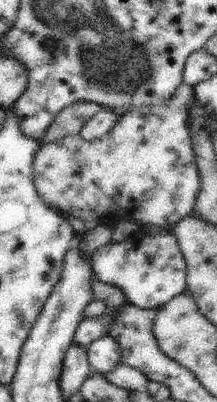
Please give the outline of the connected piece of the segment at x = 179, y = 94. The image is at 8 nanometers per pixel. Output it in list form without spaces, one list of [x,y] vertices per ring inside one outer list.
[[[180,84],[178,90],[174,92],[174,97],[167,101],[166,104],[142,106],[142,108],[134,108],[130,111],[121,111],[119,113],[118,122],[114,124],[114,128],[110,128],[110,132],[106,132],[98,140],[87,141],[79,134],[66,136],[62,140],[54,140],[54,142],[42,143],[34,158],[34,186],[38,196],[42,198],[50,210],[54,210],[68,220],[68,216],[82,220],[82,222],[93,228],[98,223],[115,226],[119,221],[126,220],[130,223],[137,223],[138,226],[158,226],[163,229],[173,229],[180,220],[190,213],[194,208],[194,202],[198,198],[198,190],[200,190],[200,176],[198,176],[198,166],[196,166],[196,156],[192,148],[192,139],[190,138],[189,129],[189,108],[187,102],[195,100],[195,90],[190,84]]]

